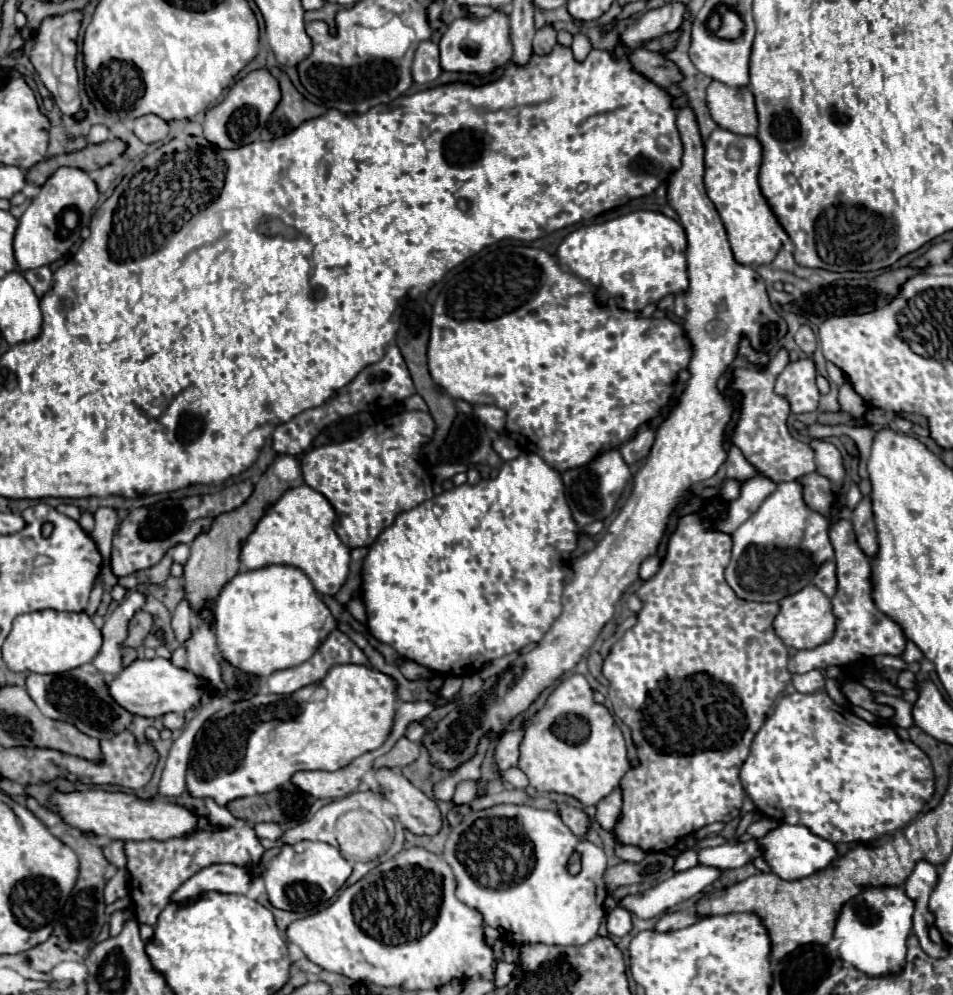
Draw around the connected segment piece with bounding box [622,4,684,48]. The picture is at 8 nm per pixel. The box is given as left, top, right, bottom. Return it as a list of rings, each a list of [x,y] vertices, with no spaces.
[[[668,4],[658,10],[646,12],[638,20],[638,24],[624,30],[622,40],[628,48],[638,48],[640,44],[644,44],[648,40],[654,40],[662,34],[678,30],[678,26],[682,24],[682,14],[684,14],[682,4]]]

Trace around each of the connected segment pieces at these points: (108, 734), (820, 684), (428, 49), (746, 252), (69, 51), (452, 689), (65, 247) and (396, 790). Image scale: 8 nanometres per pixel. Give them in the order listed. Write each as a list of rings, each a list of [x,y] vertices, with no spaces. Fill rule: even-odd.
[[[74,668],[64,674],[28,674],[26,690],[30,698],[38,704],[44,716],[76,726],[90,738],[106,740],[112,738],[134,722],[134,714],[124,710],[110,696],[110,682],[102,674],[86,672],[84,668]]]
[[[810,670],[806,674],[792,674],[792,684],[798,692],[816,692],[824,688],[824,676],[818,670]]]
[[[422,42],[414,54],[412,64],[412,78],[416,84],[428,84],[434,82],[440,76],[440,58],[438,58],[438,46],[434,42]]]
[[[716,128],[704,144],[704,184],[708,198],[716,206],[734,252],[740,264],[768,264],[774,260],[780,246],[788,240],[758,186],[758,168],[762,160],[760,142],[754,136],[734,134]]]
[[[78,10],[66,12],[62,16],[50,16],[42,20],[42,26],[38,28],[32,48],[28,52],[36,72],[40,74],[44,86],[52,94],[56,106],[64,112],[74,116],[80,110],[80,96],[78,96],[78,72],[76,72],[76,36],[80,28],[82,14]]]
[[[448,676],[446,680],[444,680],[444,686],[440,688],[440,696],[442,698],[452,698],[458,690],[460,690],[460,686],[462,686],[462,678],[460,676]]]
[[[58,168],[46,180],[46,184],[40,188],[40,194],[30,202],[28,210],[20,218],[14,236],[14,256],[18,266],[22,270],[30,270],[50,264],[66,254],[80,238],[80,230],[88,226],[98,196],[98,184],[90,178],[88,172],[80,168]]]
[[[388,768],[376,772],[380,792],[398,810],[398,820],[406,830],[420,836],[434,836],[442,830],[442,814],[434,800],[408,782],[402,774]]]

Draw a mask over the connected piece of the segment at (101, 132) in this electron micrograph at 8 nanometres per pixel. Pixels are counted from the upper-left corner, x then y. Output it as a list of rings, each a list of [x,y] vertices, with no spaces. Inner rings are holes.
[[[102,124],[92,126],[92,130],[90,130],[90,134],[88,134],[88,140],[90,140],[92,144],[100,144],[100,142],[104,142],[104,140],[108,140],[108,138],[110,138],[110,130],[108,130],[106,126],[102,126]]]

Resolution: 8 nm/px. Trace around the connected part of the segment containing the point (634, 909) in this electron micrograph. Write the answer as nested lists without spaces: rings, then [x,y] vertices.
[[[694,866],[684,872],[676,872],[672,878],[660,882],[658,886],[638,892],[638,894],[626,894],[618,898],[618,906],[628,910],[630,914],[648,920],[658,918],[666,910],[674,908],[682,900],[688,900],[702,892],[708,884],[712,884],[720,876],[718,868],[706,868],[706,866]]]

